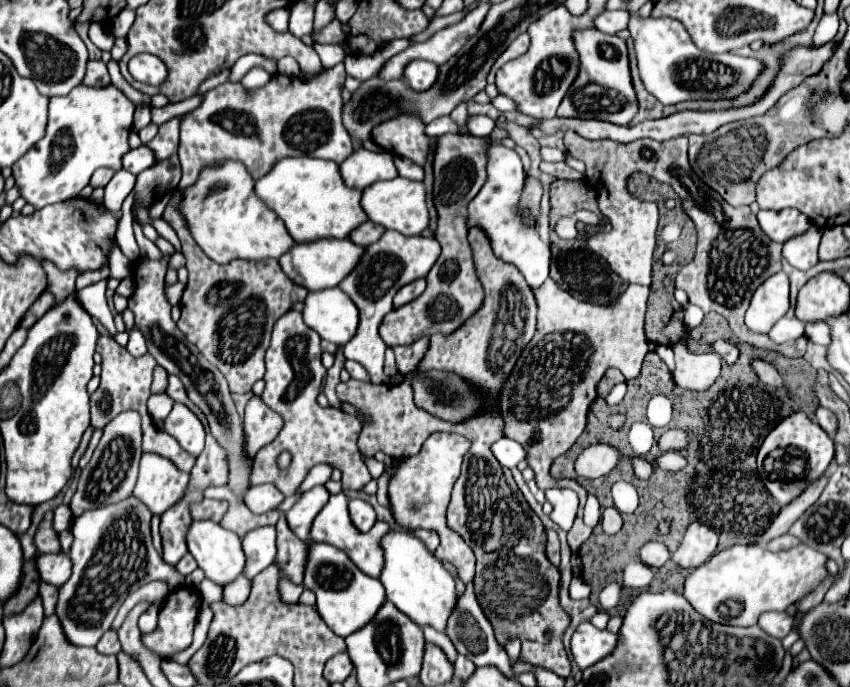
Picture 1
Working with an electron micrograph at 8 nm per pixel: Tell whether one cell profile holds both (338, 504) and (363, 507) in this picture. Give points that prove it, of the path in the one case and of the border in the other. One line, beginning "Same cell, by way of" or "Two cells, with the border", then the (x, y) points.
Two cells, with the border (350, 500), (348, 504), (349, 515), (352, 519), (352, 522), (354, 523), (354, 526), (361, 533), (368, 533), (369, 531), (371, 531), (377, 520)

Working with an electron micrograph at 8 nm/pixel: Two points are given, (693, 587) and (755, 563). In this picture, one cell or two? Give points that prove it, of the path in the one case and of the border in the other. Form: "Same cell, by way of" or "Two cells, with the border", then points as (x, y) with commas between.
Same cell, by way of (726, 578)

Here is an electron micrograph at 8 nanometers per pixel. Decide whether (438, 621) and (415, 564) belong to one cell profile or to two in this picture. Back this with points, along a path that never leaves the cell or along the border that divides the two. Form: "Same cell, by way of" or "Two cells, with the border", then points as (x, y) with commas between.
Same cell, by way of (431, 593)

